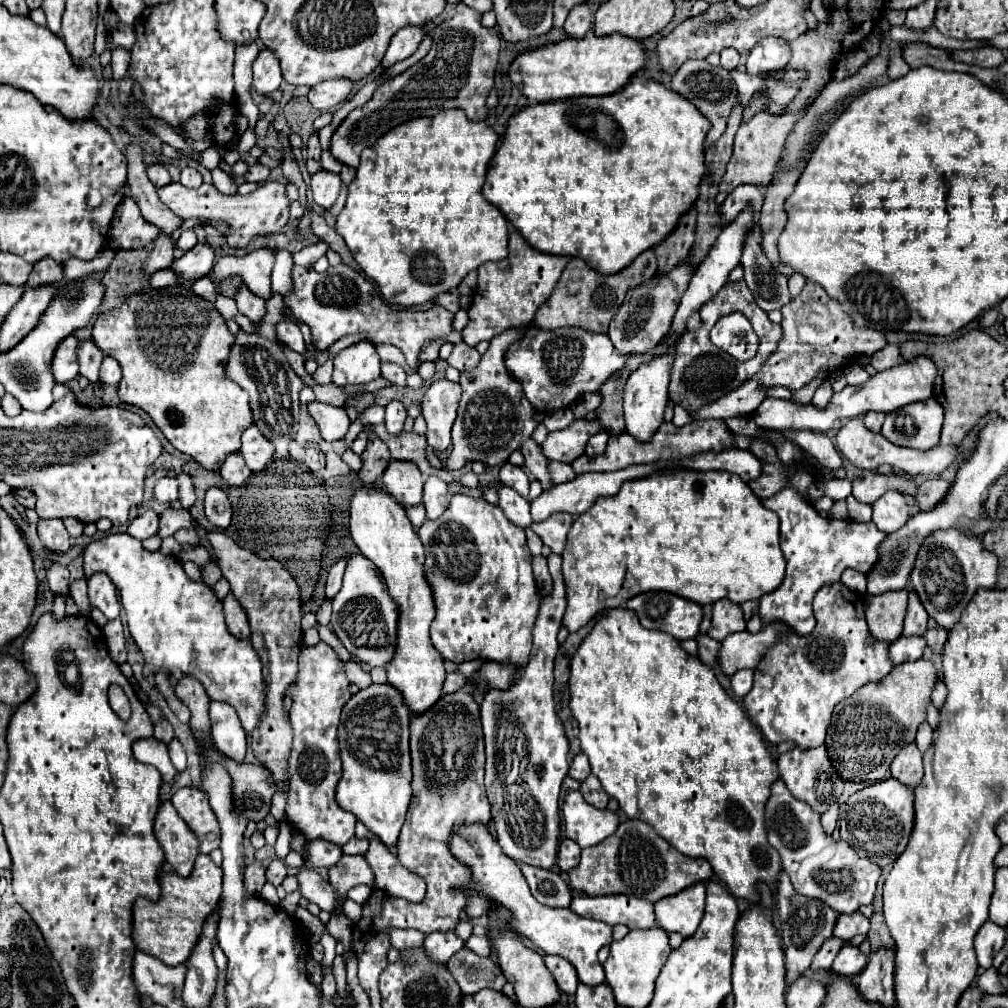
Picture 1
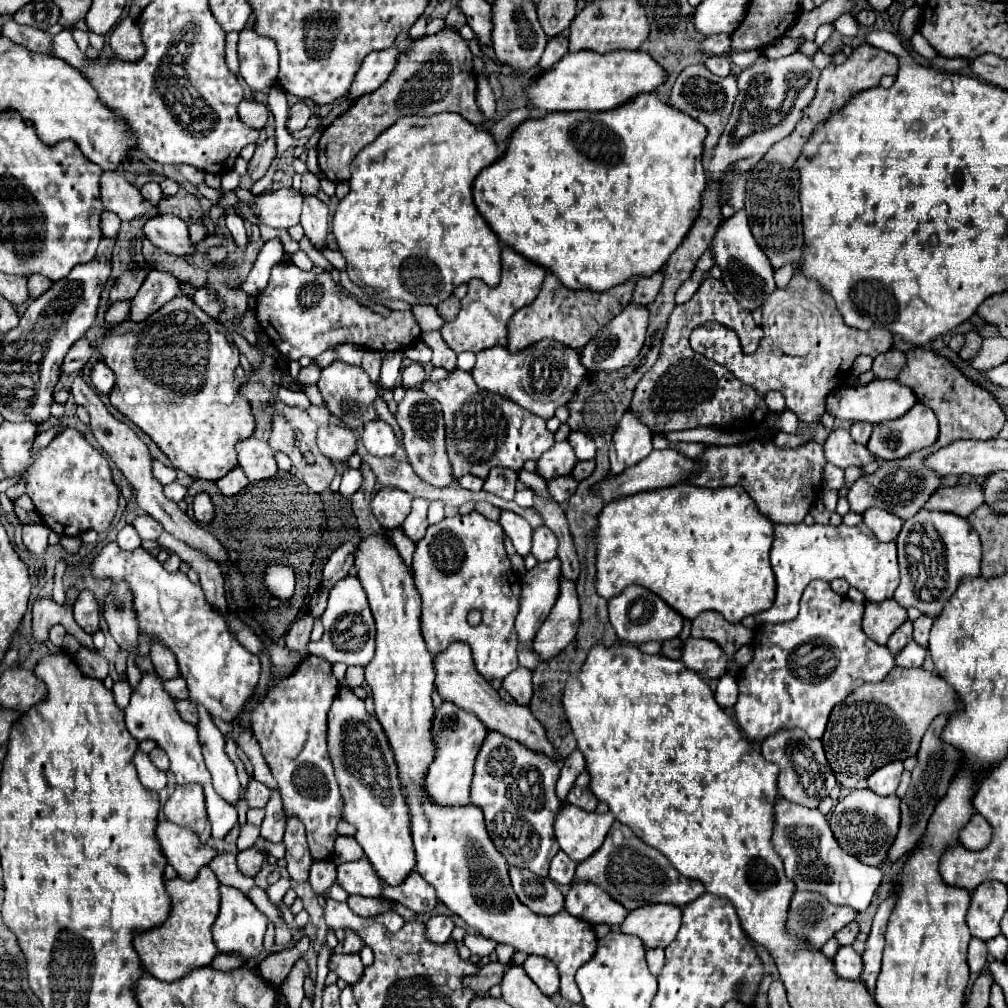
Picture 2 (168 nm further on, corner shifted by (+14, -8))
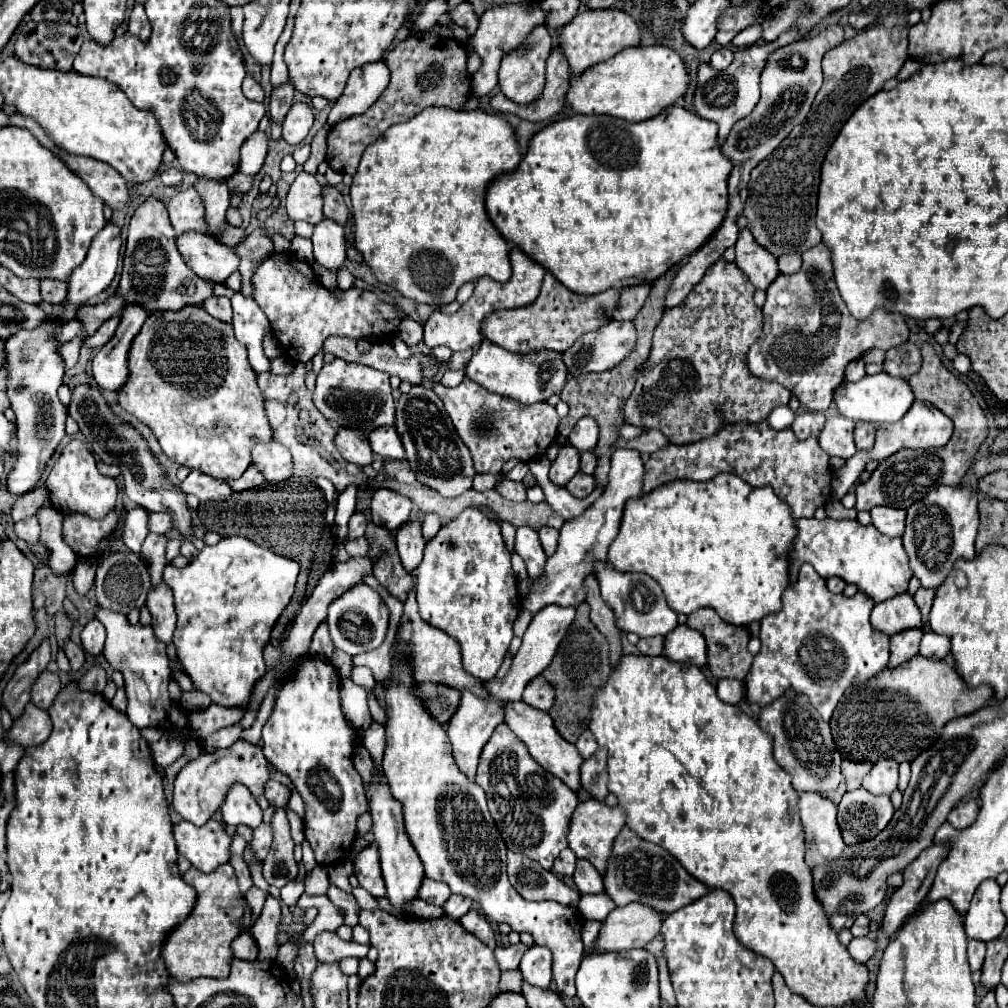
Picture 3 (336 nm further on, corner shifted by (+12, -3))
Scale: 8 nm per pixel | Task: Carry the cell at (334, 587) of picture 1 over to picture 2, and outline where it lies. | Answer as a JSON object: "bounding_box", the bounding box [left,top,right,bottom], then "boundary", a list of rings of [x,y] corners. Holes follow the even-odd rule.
{"bounding_box":[322,540,356,590],"boundary":[[[350,540],[350,542],[338,546],[336,552],[330,556],[330,560],[326,562],[326,566],[322,570],[324,588],[330,590],[340,578],[346,578],[350,574],[350,568],[354,564],[354,548],[356,548],[356,540]]]}

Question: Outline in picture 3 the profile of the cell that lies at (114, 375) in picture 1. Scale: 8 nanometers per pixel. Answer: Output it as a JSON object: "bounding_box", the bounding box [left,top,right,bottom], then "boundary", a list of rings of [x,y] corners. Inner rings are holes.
{"bounding_box":[92,305,148,391],"boundary":[[[130,305],[124,309],[122,321],[114,333],[114,337],[96,353],[92,361],[92,375],[96,383],[106,391],[120,391],[122,385],[128,381],[128,367],[126,357],[134,337],[140,333],[142,323],[146,321],[148,313],[140,309],[140,305]]]}

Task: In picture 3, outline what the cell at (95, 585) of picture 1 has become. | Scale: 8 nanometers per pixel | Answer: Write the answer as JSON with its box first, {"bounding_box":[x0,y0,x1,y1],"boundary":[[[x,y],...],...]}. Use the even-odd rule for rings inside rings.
{"bounding_box":[80,619,106,655],"boundary":[[[98,619],[88,621],[82,635],[80,635],[80,639],[82,639],[82,647],[86,649],[86,653],[100,655],[102,649],[104,649],[104,639],[106,639],[104,625]]]}

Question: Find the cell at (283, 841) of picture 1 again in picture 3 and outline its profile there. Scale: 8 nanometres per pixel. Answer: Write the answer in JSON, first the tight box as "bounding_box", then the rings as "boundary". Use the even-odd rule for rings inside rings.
{"bounding_box":[244,887,267,927],"boundary":[[[252,887],[250,892],[251,893],[245,893],[244,897],[252,910],[252,927],[263,909],[267,894],[257,887]]]}

